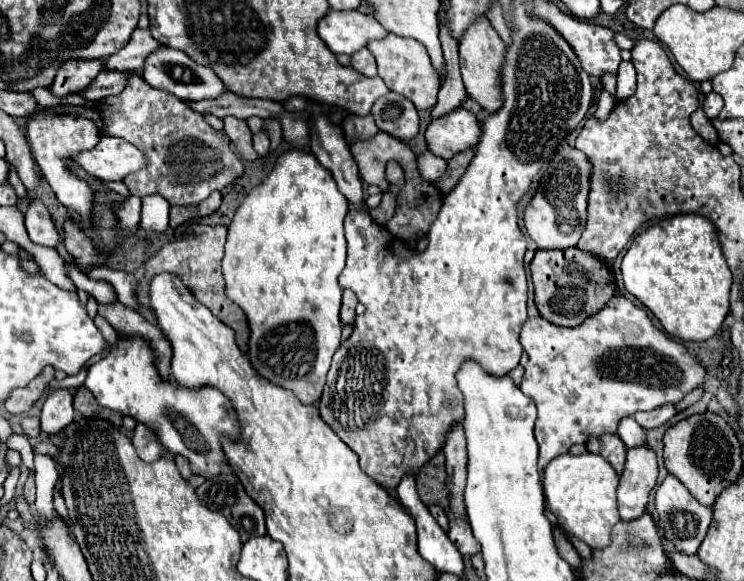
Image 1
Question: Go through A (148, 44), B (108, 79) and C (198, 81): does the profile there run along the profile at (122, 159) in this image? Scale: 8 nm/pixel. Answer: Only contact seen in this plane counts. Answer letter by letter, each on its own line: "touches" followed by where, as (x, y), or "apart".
A: apart
B: apart
C: apart

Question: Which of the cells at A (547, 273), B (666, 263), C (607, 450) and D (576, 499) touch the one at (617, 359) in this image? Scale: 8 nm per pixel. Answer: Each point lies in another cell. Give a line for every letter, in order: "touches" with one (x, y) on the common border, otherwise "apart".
A: touches (582, 321)
B: touches (669, 336)
C: touches (600, 435)
D: touches (551, 460)

